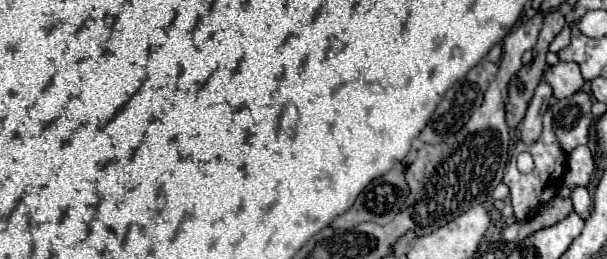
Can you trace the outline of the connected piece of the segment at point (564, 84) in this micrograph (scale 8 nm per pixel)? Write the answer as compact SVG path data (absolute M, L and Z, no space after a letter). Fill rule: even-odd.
M557 62L555 66L547 68L543 78L551 84L555 98L569 98L585 84L579 64L575 62Z

